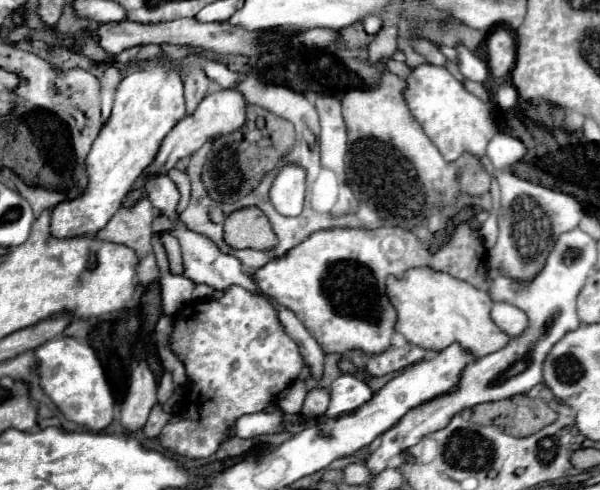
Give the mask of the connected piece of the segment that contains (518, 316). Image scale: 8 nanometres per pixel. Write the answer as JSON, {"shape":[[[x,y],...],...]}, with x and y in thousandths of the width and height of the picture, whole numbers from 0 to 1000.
{"shape":[[[825,616],[818,649],[848,686],[865,686],[878,669],[878,645],[845,616]]]}

